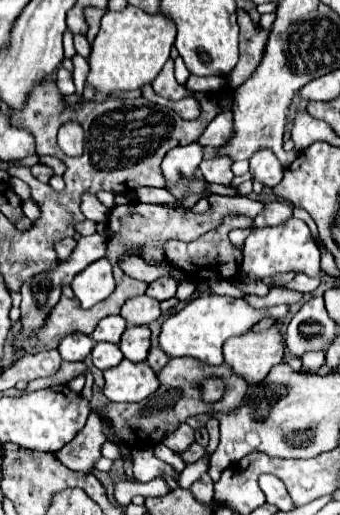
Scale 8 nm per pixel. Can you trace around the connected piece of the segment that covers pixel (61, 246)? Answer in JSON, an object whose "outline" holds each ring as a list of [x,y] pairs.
{"outline":[[[69,237],[69,239],[63,239],[61,243],[57,243],[55,247],[57,247],[57,255],[59,255],[59,259],[61,259],[61,261],[65,261],[65,259],[67,259],[67,257],[73,253],[75,245],[77,245],[77,241],[75,241],[73,237]]]}

